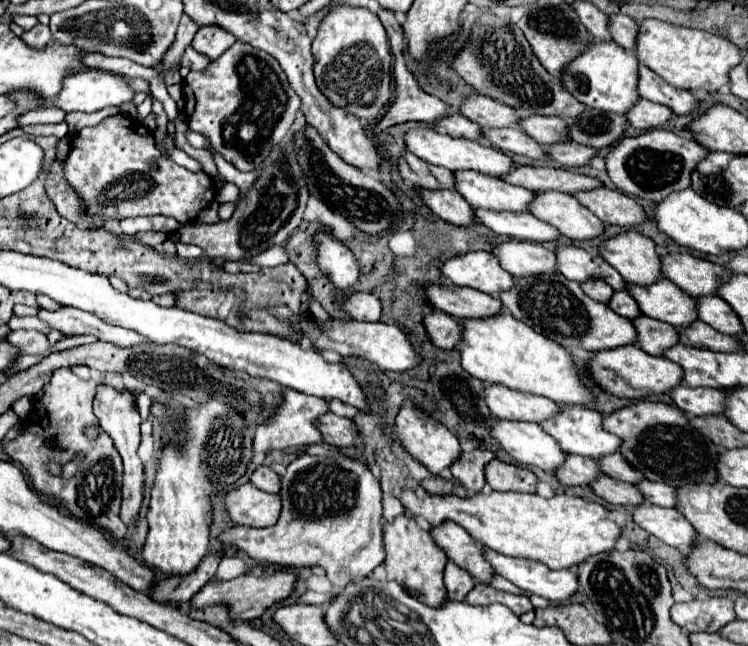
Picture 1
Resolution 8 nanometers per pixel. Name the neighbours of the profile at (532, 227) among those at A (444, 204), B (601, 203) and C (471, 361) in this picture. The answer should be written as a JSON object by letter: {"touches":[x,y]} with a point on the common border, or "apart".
{"A":{"touches":[475,216]},"B":"apart","C":"apart"}

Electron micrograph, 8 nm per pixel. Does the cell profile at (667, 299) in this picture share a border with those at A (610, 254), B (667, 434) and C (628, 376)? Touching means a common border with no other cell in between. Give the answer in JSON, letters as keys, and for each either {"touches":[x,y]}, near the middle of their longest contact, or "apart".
{"A":{"touches":[647,285]},"B":"apart","C":"apart"}

